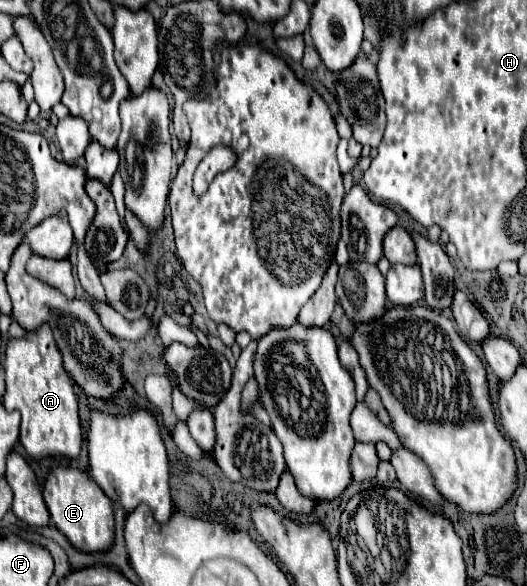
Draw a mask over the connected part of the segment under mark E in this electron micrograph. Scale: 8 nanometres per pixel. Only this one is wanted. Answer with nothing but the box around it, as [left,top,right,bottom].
[43,467,115,553]

